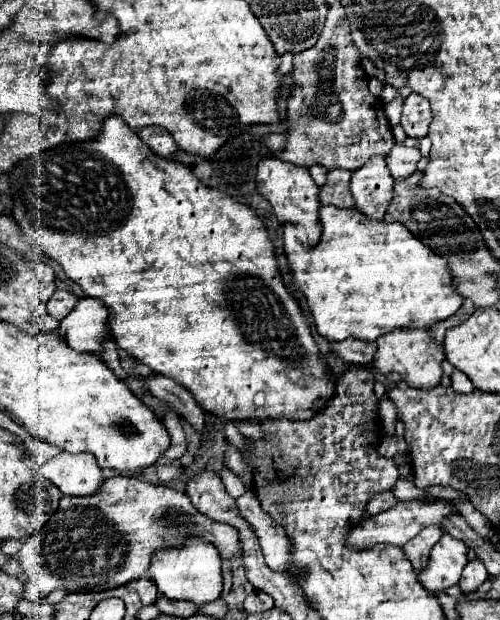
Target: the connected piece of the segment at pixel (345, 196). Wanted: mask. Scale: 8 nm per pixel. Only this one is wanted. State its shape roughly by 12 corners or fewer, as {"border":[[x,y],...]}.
{"border":[[329,170],[319,202],[353,208],[349,170]]}

